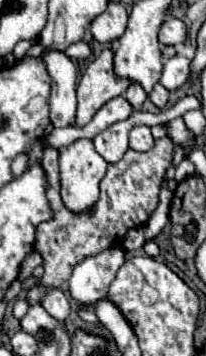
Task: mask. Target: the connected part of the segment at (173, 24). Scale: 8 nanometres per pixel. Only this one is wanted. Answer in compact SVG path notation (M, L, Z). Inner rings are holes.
M167 18L159 30L159 42L161 44L179 44L187 40L187 30L185 24L177 18Z

